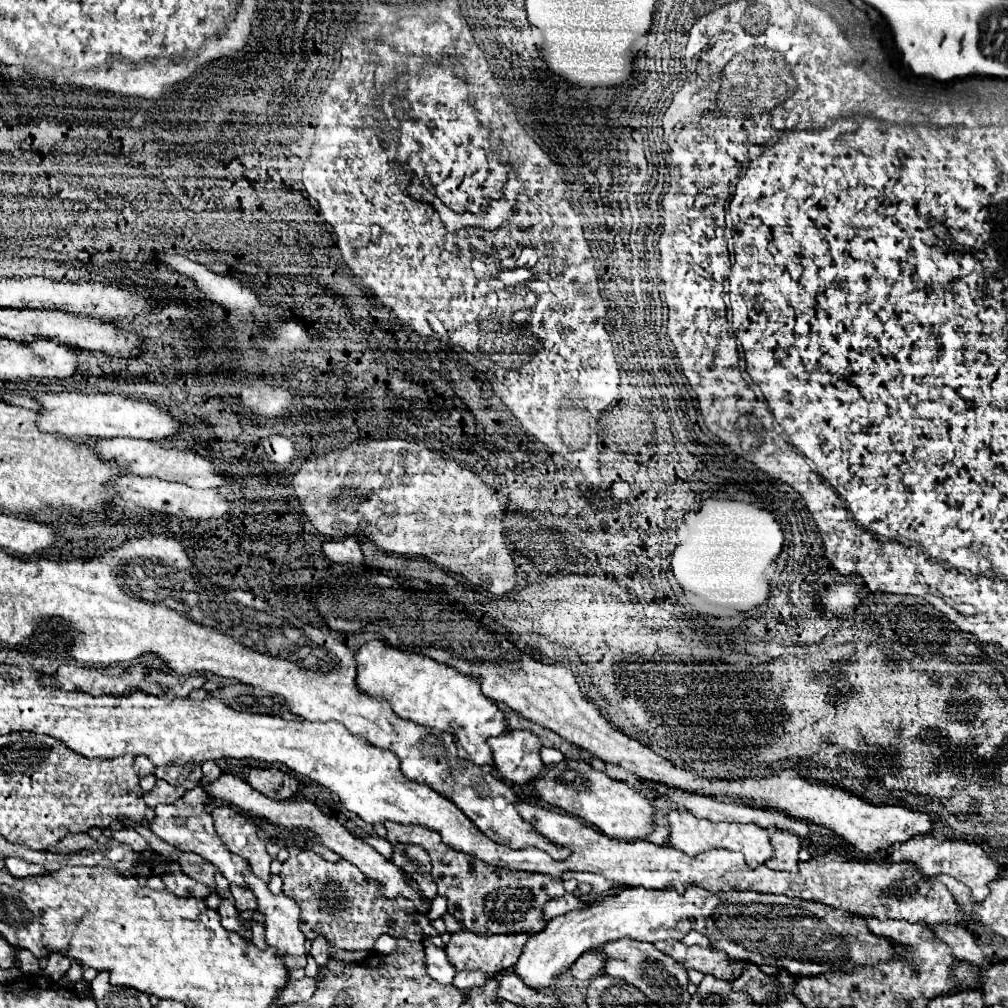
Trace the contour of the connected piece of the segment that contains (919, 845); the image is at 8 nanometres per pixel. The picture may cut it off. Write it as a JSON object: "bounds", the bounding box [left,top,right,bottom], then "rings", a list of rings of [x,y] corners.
{"bounds":[890,836,998,900],"rings":[[[912,836],[908,842],[896,844],[890,850],[890,860],[892,862],[908,862],[916,866],[924,876],[934,876],[934,874],[950,874],[964,886],[972,890],[974,900],[984,900],[988,896],[988,882],[992,882],[998,874],[996,862],[976,844],[964,842],[964,840],[938,840],[934,836]]]}

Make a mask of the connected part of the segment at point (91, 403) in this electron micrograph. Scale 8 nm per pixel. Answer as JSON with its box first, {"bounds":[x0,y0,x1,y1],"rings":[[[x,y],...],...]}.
{"bounds":[32,392,178,440],"rings":[[[34,392],[32,398],[40,404],[38,408],[38,428],[50,434],[66,434],[76,440],[84,440],[88,436],[94,438],[146,438],[146,440],[160,440],[166,436],[176,434],[178,422],[164,410],[144,402],[134,400],[120,394],[74,394],[74,392]]]}

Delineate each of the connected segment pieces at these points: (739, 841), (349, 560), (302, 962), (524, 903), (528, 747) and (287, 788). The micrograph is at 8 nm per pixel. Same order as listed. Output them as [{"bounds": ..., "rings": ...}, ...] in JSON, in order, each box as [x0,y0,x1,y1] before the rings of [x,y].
[{"bounds":[668,810,772,868],"rings":[[[672,810],[668,814],[668,824],[670,824],[670,836],[668,836],[668,846],[674,846],[676,850],[686,852],[688,856],[700,854],[704,850],[712,848],[726,848],[726,850],[738,850],[744,854],[746,862],[756,868],[764,864],[768,858],[772,858],[772,846],[768,840],[768,832],[756,824],[738,824],[738,822],[710,822],[710,820],[700,820],[688,810]]]},{"bounds":[322,538,364,564],"rings":[[[354,538],[324,542],[322,550],[332,562],[340,562],[340,564],[362,564],[364,562],[360,544]]]},{"bounds":[244,872,306,970],"rings":[[[244,872],[244,878],[246,878],[246,886],[256,894],[258,898],[258,910],[266,914],[266,942],[270,948],[274,948],[274,952],[284,960],[284,964],[292,970],[292,968],[304,968],[306,966],[306,954],[304,954],[304,934],[300,932],[298,928],[298,918],[300,918],[300,908],[294,900],[286,898],[284,894],[278,894],[274,896],[266,882],[256,878],[252,872]]]},{"bounds":[384,824,564,936],"rings":[[[384,824],[388,834],[388,842],[396,844],[418,844],[422,846],[432,860],[432,878],[438,886],[438,894],[448,898],[448,912],[456,916],[470,932],[478,936],[494,936],[494,934],[520,934],[520,932],[540,932],[548,920],[544,920],[544,904],[554,900],[556,896],[564,896],[562,880],[530,874],[522,870],[508,870],[488,866],[486,862],[472,858],[468,854],[456,852],[448,848],[438,832],[432,832],[424,826],[404,826],[404,824]]]},{"bounds":[486,730,542,784],"rings":[[[510,730],[496,738],[488,738],[486,742],[492,750],[494,768],[504,782],[528,784],[540,774],[542,744],[532,732]]]},{"bounds":[248,768,298,800],"rings":[[[250,768],[248,784],[272,800],[288,800],[298,790],[298,780],[278,768]]]}]

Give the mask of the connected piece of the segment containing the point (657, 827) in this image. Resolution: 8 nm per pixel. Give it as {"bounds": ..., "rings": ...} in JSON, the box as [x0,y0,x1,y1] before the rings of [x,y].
{"bounds":[648,820,668,844],"rings":[[[662,820],[662,822],[656,822],[654,824],[654,828],[652,828],[652,832],[648,834],[648,840],[650,842],[656,842],[656,844],[664,844],[664,840],[666,840],[666,832],[668,830],[668,824]]]}

